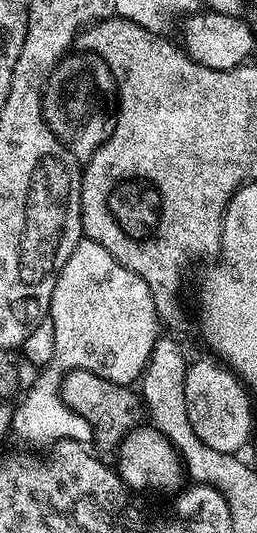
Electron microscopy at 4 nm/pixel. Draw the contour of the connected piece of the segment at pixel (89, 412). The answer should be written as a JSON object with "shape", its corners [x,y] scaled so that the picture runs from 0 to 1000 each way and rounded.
{"shape":[[[339,694],[257,700],[237,720],[237,747],[276,769],[339,788],[358,829],[401,846],[459,841],[494,814],[537,803],[549,782],[556,786],[556,756],[506,724],[447,720]]]}

